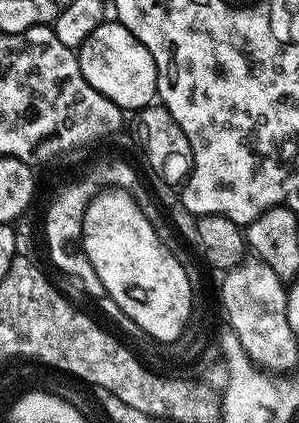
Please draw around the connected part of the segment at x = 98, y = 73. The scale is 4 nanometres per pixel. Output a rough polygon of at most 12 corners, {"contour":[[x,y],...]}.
{"contour":[[119,22],[76,49],[83,78],[115,106],[154,103],[151,50]]}

